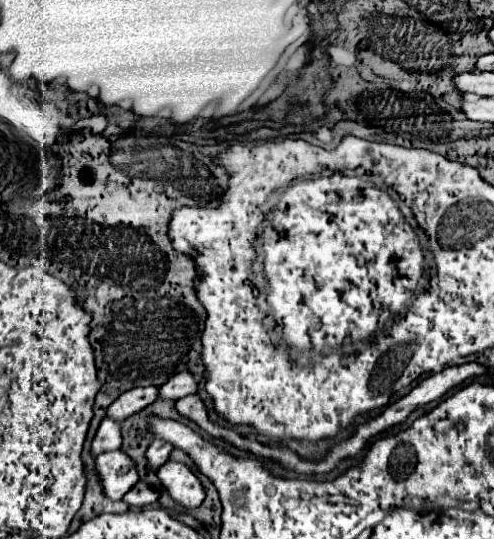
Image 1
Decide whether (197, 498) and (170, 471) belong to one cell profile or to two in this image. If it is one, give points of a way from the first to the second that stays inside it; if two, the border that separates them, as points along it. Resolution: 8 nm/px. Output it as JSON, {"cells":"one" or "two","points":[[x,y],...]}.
{"cells":"one","points":[[191,494]]}

